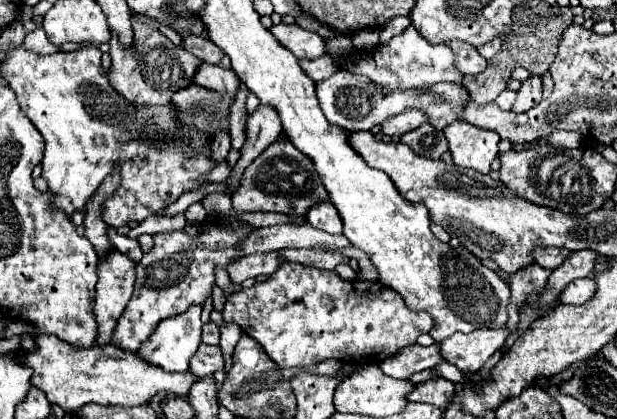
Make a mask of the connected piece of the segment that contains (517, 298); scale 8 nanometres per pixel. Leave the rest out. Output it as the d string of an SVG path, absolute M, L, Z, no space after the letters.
M532 264L530 268L522 268L514 274L508 274L508 272L502 272L500 276L506 278L510 282L510 290L512 290L512 296L510 296L510 310L508 310L509 319L506 324L506 328L509 334L517 331L520 317L518 315L518 306L524 304L524 298L528 296L528 292L536 292L538 288L544 288L548 278L550 278L550 270L538 266L538 264Z

